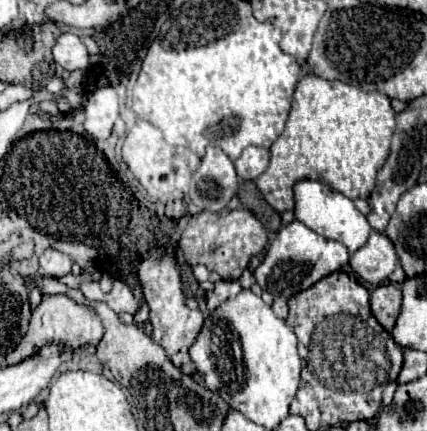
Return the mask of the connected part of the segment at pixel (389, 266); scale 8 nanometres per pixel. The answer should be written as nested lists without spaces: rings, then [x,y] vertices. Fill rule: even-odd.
[[[372,230],[368,242],[350,258],[354,272],[372,284],[382,284],[398,266],[396,250],[384,232]]]

